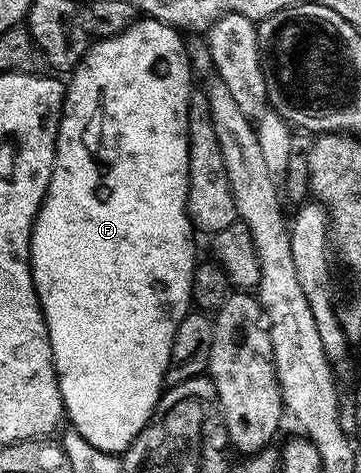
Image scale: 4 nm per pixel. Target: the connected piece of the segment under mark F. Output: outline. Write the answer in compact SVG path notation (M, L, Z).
M139 18L127 25L124 31L115 36L96 39L88 47L87 52L79 60L78 66L70 73L69 79L65 84L63 94L63 113L59 115L59 133L55 139L55 161L53 162L53 174L49 178L47 193L43 199L43 205L39 208L39 216L35 219L35 227L31 229L31 277L35 283L35 289L39 295L39 305L43 308L43 316L47 320L47 329L49 330L49 342L53 350L55 359L55 372L59 376L59 389L63 399L63 411L70 427L79 432L81 438L89 442L90 446L97 446L97 450L110 452L112 454L122 454L127 451L127 447L134 442L137 434L143 432L143 428L151 420L151 415L155 413L155 407L159 404L159 397L165 391L165 381L167 379L167 367L169 366L169 354L173 350L173 334L177 334L177 326L181 318L185 318L188 312L192 311L191 287L193 286L195 267L197 258L195 258L195 238L190 218L187 216L187 195L189 194L189 148L190 140L187 138L187 111L191 105L191 94L193 85L191 85L191 66L187 62L187 50L183 46L180 29L171 27L170 24L163 24L150 18Z

